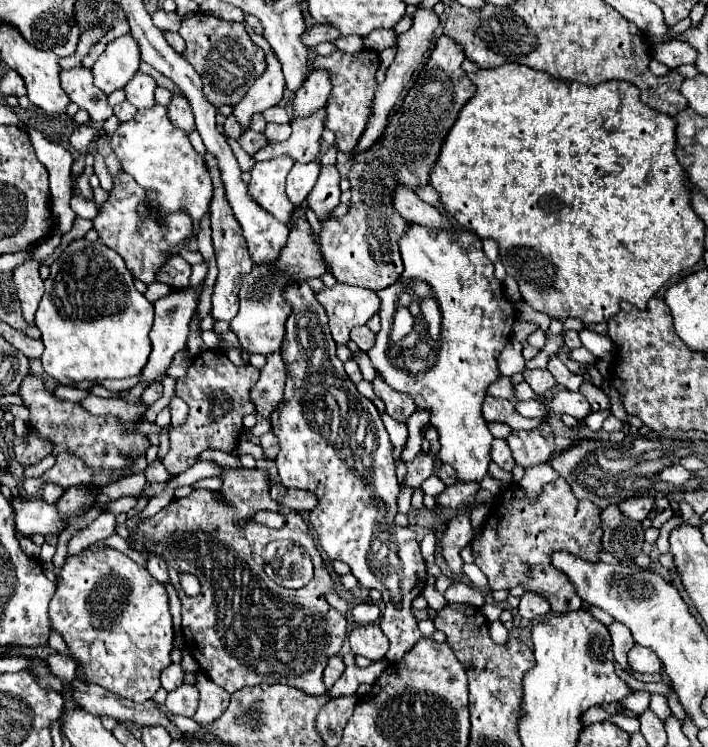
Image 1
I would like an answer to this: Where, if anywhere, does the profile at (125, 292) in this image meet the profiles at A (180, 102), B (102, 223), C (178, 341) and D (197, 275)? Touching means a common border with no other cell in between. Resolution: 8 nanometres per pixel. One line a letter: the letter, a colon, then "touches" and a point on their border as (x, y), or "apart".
A: apart
B: touches (120, 255)
C: touches (149, 339)
D: apart

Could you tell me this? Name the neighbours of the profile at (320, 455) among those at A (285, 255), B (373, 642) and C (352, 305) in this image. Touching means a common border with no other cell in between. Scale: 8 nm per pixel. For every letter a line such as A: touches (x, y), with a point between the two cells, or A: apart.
A: touches (290, 309)
B: touches (385, 636)
C: touches (327, 318)

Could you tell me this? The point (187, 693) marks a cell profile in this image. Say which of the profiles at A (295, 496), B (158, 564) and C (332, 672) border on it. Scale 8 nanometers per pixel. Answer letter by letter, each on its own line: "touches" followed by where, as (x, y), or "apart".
A: apart
B: apart
C: apart

